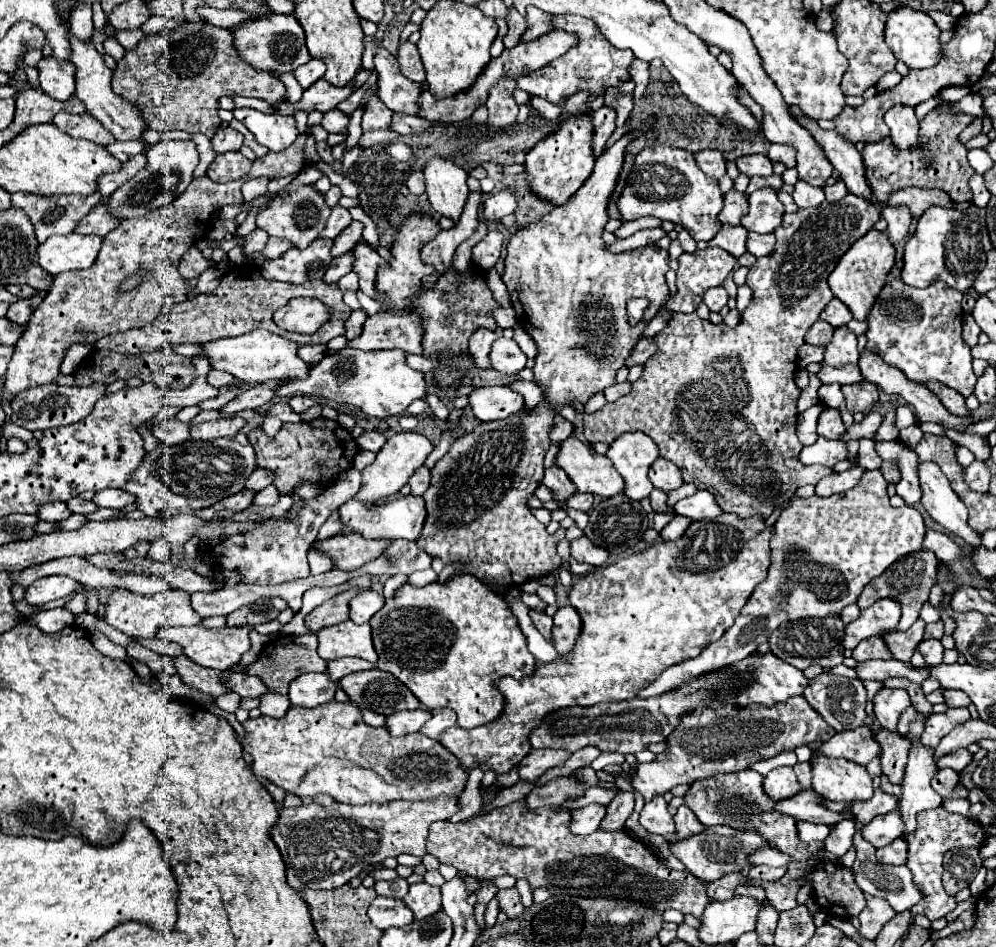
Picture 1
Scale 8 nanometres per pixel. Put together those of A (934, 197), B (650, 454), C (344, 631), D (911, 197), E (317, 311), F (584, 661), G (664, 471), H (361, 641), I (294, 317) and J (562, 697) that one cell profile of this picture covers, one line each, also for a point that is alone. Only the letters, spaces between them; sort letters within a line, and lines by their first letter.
A D
B
C H
E I
F J
G

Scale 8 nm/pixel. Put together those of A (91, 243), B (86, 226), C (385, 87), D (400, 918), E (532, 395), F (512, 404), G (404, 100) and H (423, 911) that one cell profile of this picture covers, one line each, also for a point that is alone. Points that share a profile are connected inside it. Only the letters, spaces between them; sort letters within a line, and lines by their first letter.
A
B
C G
D
E
F
H

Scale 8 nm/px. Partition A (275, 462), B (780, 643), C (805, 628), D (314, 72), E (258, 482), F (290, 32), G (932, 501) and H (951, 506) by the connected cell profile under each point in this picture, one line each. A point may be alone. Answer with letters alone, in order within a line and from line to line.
A
B C
D
E
F
G H

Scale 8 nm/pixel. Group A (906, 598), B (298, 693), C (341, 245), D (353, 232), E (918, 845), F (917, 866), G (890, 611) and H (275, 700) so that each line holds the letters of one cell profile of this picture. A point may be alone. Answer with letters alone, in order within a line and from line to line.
A
B
C D
E F
G
H

